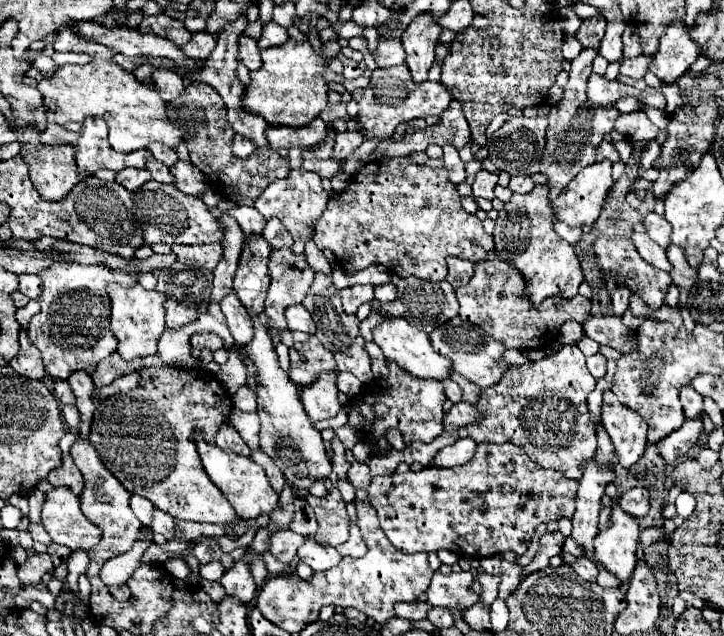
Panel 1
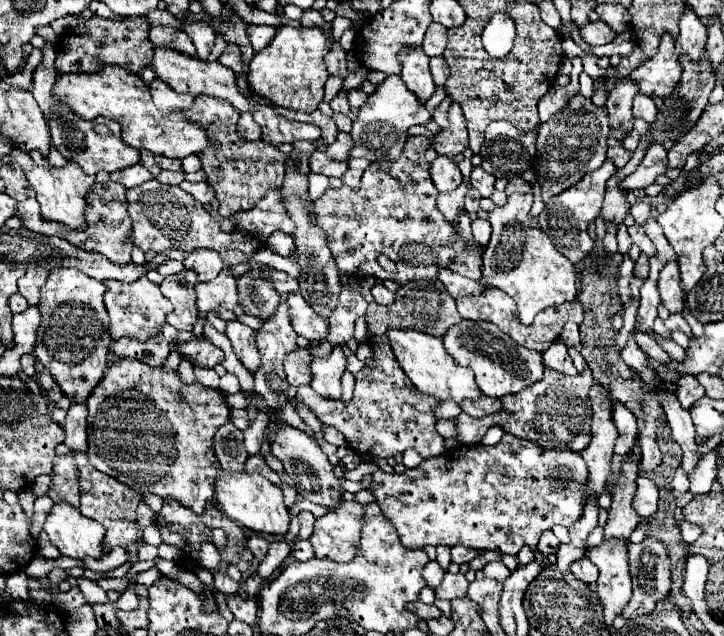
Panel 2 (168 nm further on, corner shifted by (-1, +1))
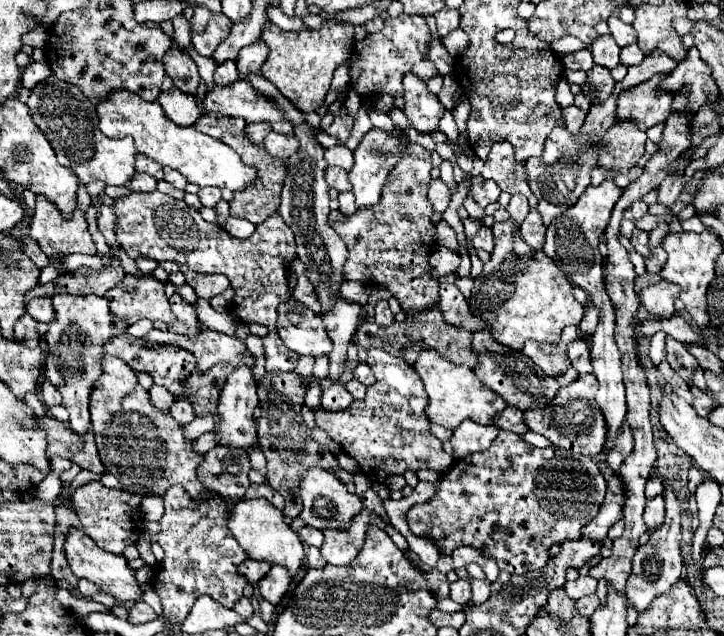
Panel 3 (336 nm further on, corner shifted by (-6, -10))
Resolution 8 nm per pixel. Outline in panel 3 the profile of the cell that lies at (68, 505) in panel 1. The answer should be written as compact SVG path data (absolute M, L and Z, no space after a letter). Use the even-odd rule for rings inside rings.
M72 529L66 537L66 559L70 563L70 569L74 571L76 577L80 579L88 579L90 583L98 585L100 591L116 597L118 601L122 603L128 603L128 601L140 601L142 597L142 589L134 577L134 571L128 567L128 561L122 557L122 555L114 555L114 553L108 553L104 549L100 549L82 529Z

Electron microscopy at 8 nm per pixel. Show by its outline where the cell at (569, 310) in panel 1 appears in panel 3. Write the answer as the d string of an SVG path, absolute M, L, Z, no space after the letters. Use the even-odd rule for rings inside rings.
M566 327L562 333L562 339L558 345L548 345L548 343L536 343L536 341L528 341L524 345L524 355L528 355L536 365L540 365L544 369L546 375L562 375L570 369L570 359L566 353L568 343L580 339L578 335L578 327Z

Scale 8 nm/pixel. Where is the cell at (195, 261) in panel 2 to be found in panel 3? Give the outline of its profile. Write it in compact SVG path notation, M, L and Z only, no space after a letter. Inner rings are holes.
M194 275L188 283L194 287L196 295L204 299L212 299L230 287L226 275Z

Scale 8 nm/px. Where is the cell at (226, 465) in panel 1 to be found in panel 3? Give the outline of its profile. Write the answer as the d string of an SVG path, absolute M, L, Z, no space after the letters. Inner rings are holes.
M242 499L242 501L234 503L230 521L228 521L228 529L236 537L236 541L248 555L248 559L286 567L292 579L298 575L300 567L304 565L306 553L304 553L304 545L302 545L298 533L292 531L290 525L284 523L282 511L272 507L272 503L268 503L266 499Z

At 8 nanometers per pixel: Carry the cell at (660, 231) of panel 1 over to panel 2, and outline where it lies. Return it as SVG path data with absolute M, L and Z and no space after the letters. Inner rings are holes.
M635 202L631 206L631 216L635 218L637 224L645 224L649 220L649 216L651 216L651 208L647 204L643 204L643 202Z

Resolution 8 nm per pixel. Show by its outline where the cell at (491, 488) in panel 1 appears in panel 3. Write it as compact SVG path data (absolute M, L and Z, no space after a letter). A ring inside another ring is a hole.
M500 431L488 451L452 463L452 467L440 475L438 485L440 489L430 501L414 505L406 513L410 531L418 537L432 539L446 555L460 545L470 545L484 551L484 555L492 555L498 567L508 573L536 571L548 563L548 549L554 543L580 539L582 529L598 515L606 493L606 481L598 469L598 459L568 455L568 451L556 447L538 449L512 431Z

